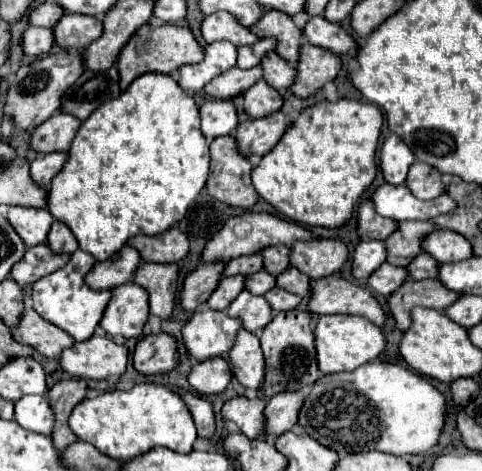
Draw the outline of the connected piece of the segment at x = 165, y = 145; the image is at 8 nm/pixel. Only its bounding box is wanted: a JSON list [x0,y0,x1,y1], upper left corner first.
[48,75,210,261]

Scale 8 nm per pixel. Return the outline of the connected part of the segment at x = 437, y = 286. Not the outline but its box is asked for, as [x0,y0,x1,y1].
[390,279,460,331]

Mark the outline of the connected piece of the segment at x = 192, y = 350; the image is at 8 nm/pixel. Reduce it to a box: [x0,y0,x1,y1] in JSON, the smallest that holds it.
[182,309,242,361]

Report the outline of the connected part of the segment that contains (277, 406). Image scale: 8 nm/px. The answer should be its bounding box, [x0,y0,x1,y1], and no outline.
[266,391,304,437]

